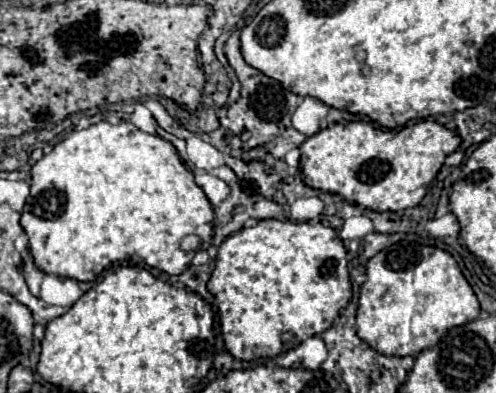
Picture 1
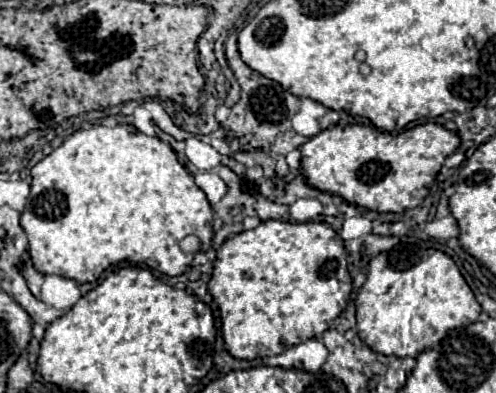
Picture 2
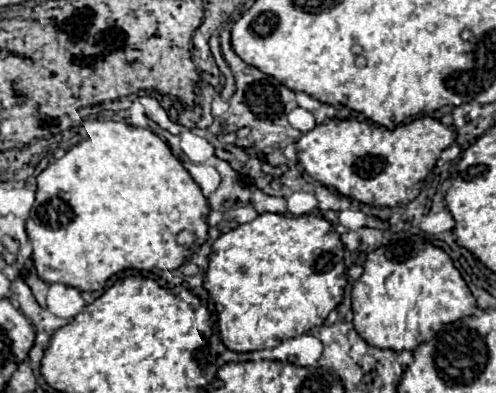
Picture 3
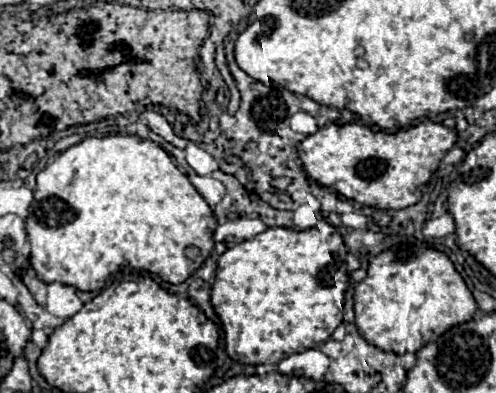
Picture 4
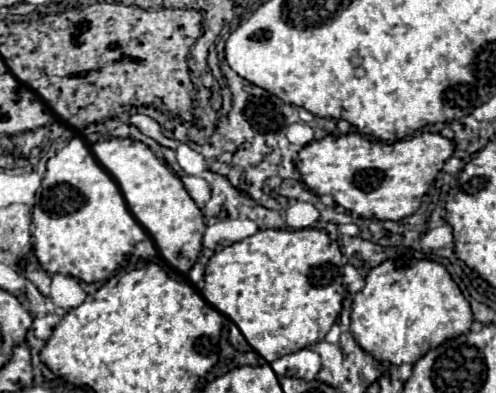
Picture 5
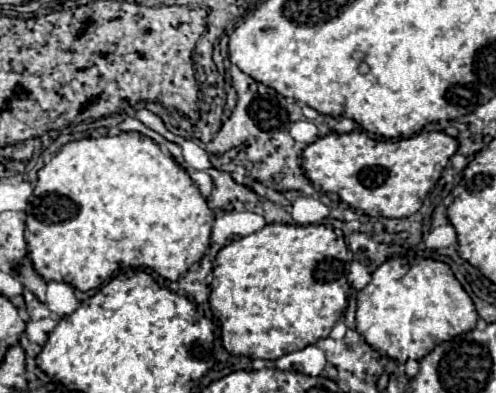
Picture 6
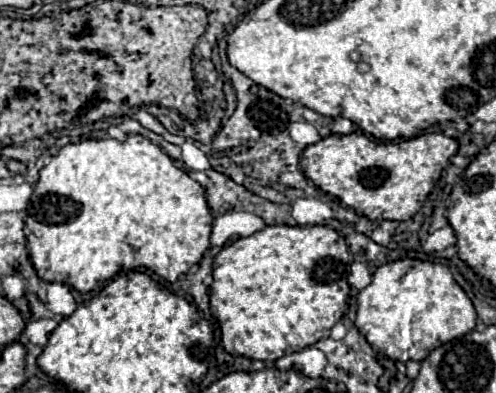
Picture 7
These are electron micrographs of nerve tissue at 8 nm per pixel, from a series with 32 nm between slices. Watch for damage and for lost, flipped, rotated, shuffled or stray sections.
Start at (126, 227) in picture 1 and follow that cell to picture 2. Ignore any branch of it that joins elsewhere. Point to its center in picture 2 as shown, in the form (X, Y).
(110, 196)

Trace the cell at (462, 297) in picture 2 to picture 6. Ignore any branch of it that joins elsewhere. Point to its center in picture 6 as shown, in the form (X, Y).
(413, 304)

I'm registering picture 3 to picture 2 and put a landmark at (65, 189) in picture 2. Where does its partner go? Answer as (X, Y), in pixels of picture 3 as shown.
(69, 196)

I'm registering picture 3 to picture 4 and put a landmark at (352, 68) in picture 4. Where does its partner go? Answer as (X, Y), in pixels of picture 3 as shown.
(350, 67)

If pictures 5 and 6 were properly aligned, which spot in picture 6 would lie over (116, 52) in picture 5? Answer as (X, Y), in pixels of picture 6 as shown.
(121, 47)

